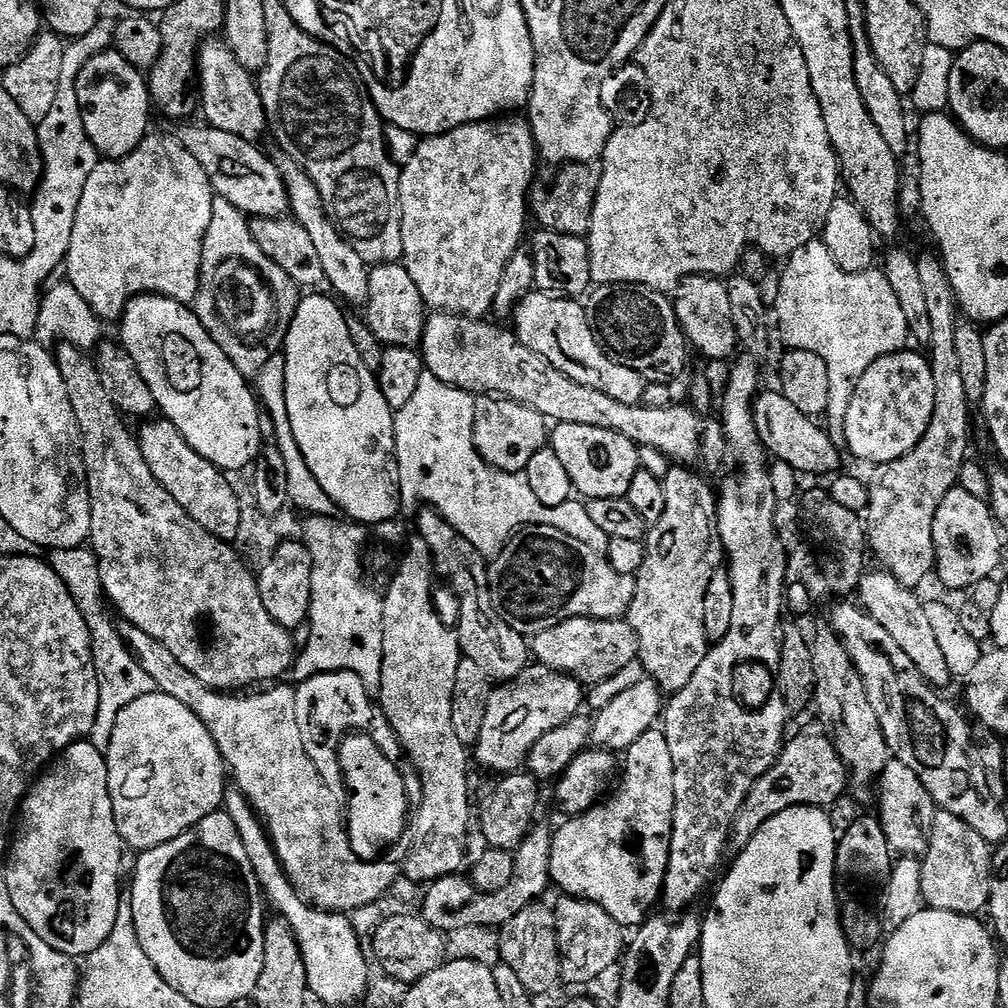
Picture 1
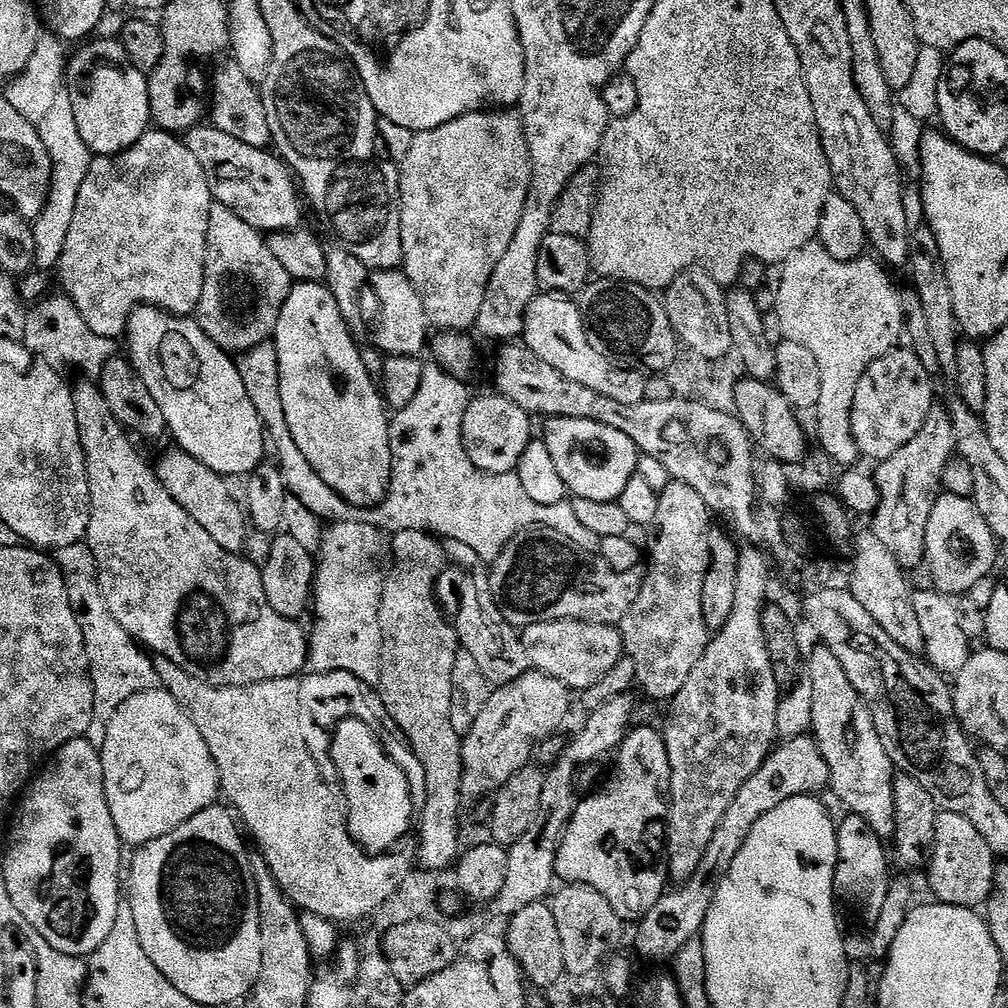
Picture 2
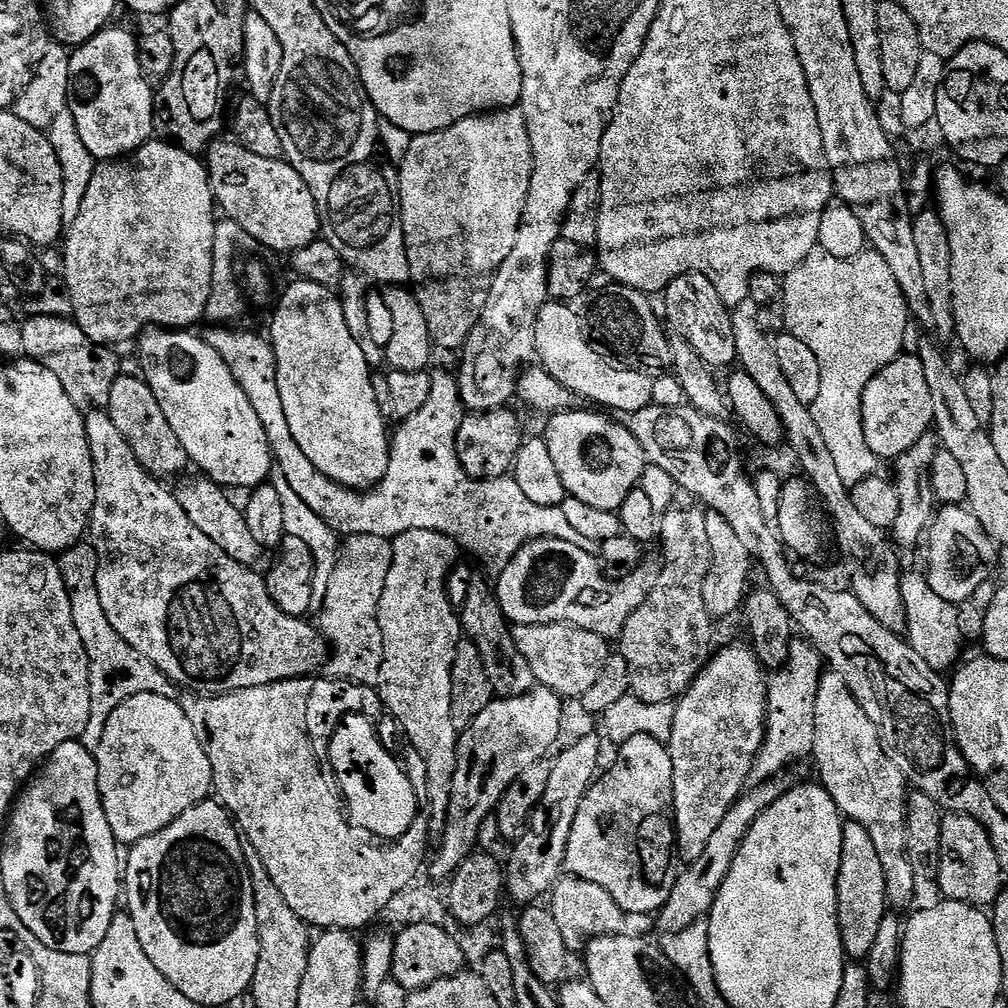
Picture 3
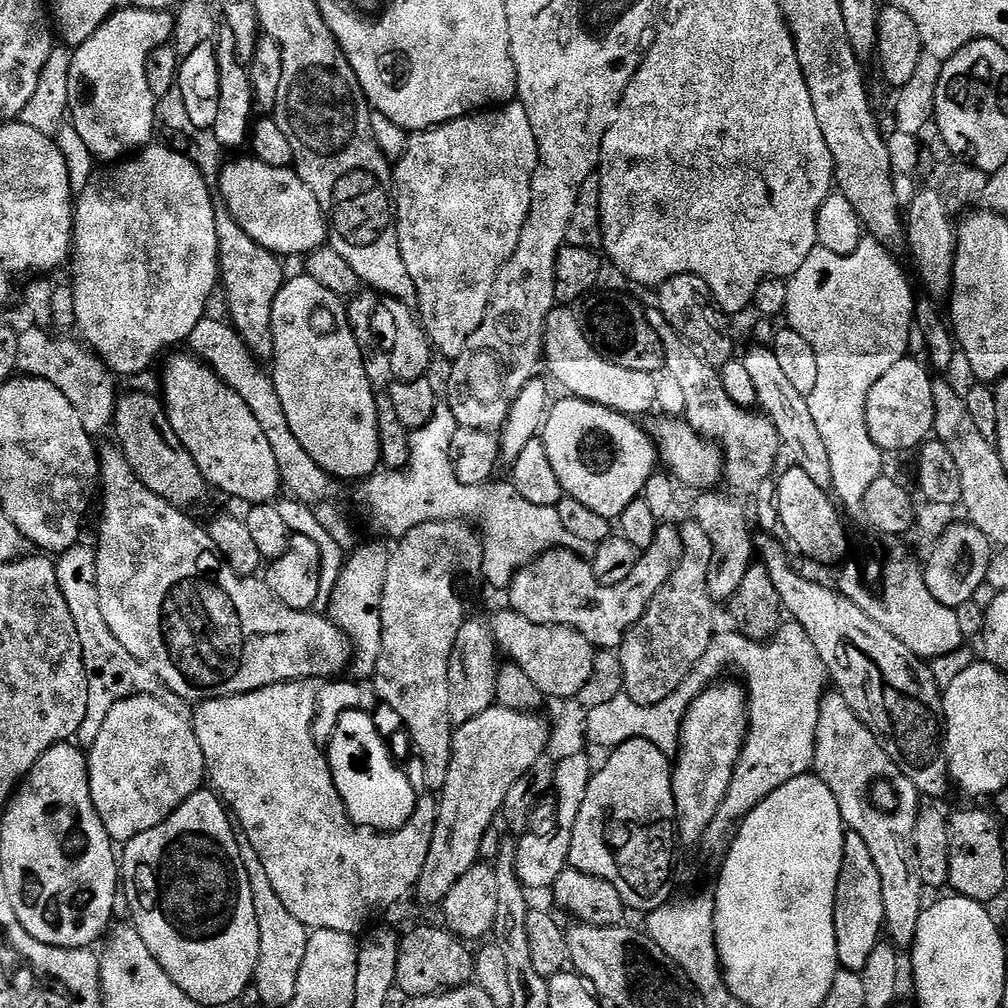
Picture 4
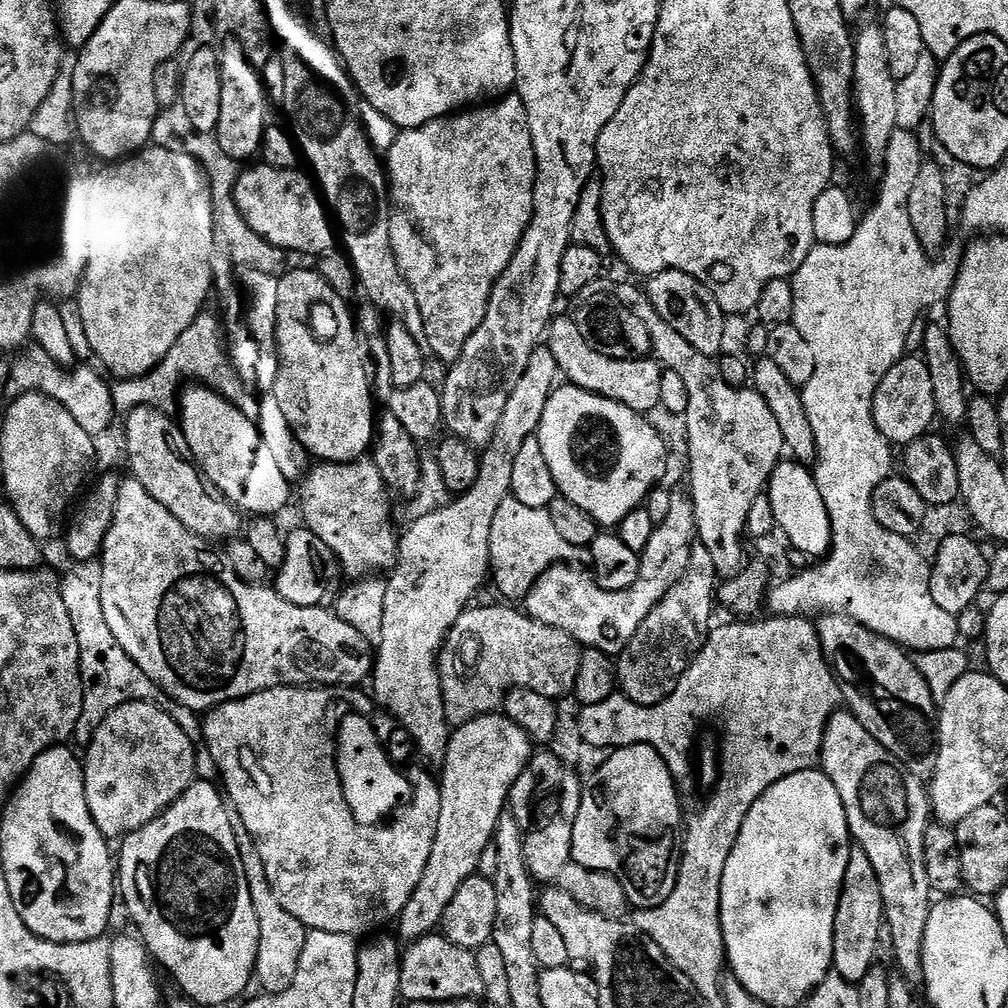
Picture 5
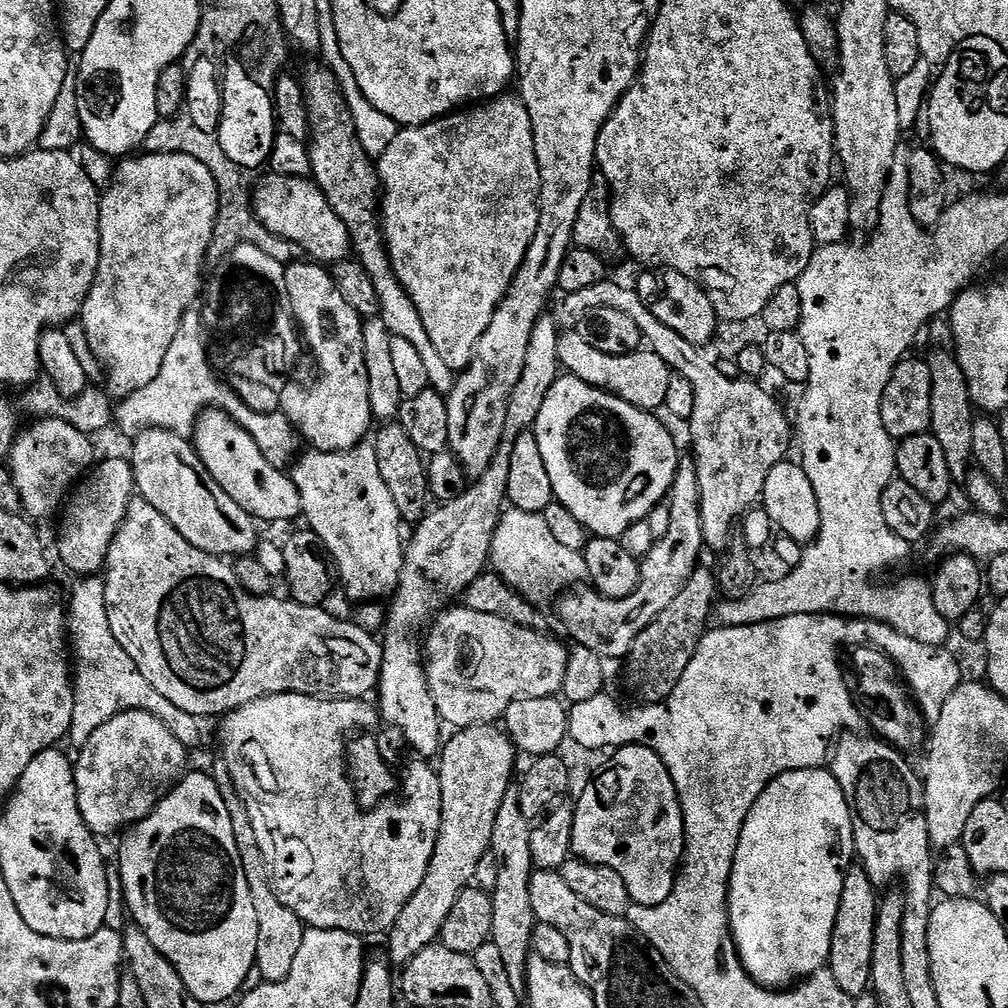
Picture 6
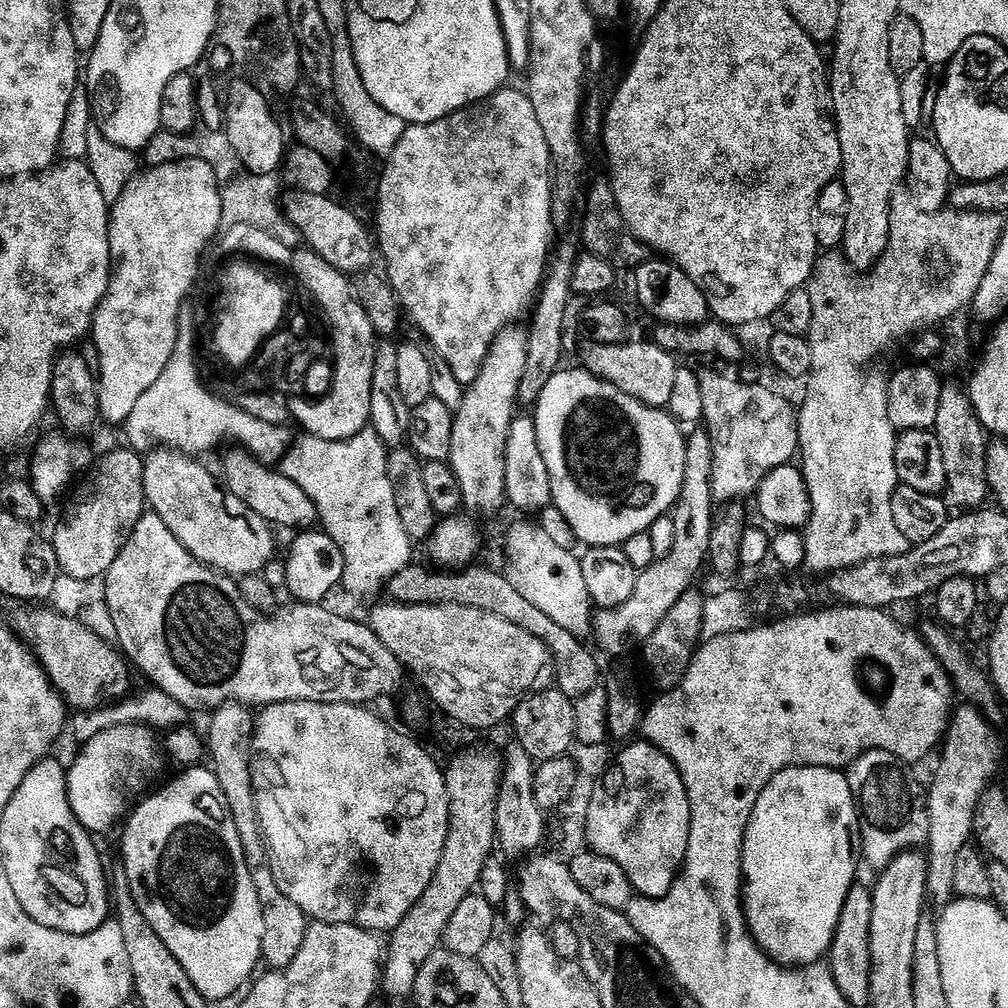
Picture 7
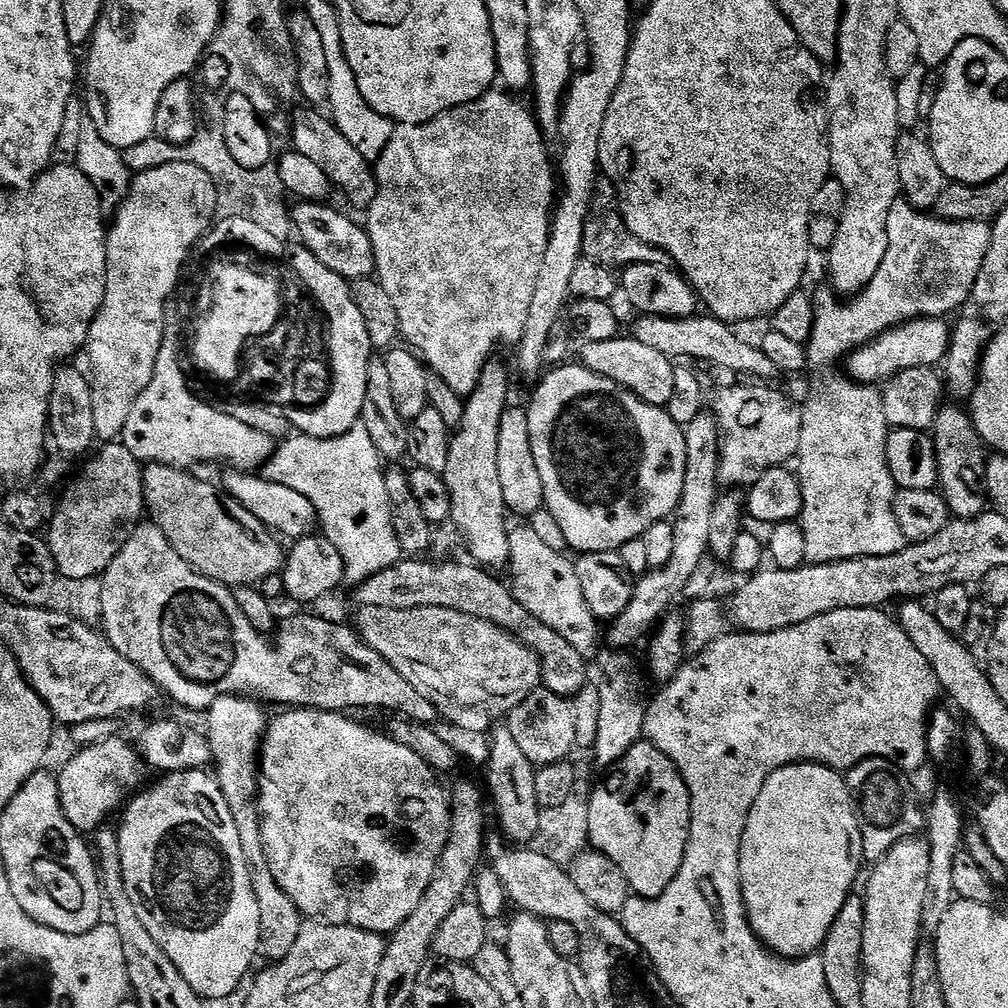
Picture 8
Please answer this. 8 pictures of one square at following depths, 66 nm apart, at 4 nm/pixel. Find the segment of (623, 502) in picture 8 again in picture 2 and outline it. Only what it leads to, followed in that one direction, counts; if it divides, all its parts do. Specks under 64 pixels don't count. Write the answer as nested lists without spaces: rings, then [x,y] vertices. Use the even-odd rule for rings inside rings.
[[[553,416],[547,424],[548,429],[542,433],[542,439],[569,493],[573,497],[590,498],[590,502],[619,501],[627,483],[637,475],[638,453],[634,442],[630,442],[630,438],[626,438],[626,434],[621,434],[619,430],[598,426],[598,422],[586,422],[582,418]]]

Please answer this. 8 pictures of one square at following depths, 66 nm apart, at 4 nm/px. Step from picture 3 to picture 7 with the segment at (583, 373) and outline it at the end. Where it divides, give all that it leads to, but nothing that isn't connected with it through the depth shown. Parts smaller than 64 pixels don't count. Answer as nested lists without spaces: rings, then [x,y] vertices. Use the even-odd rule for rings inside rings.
[[[585,343],[580,356],[583,367],[594,373],[600,380],[610,382],[622,394],[630,394],[638,402],[642,402],[651,408],[667,409],[670,402],[670,394],[673,393],[674,376],[678,367],[678,360],[673,353],[662,350],[659,344],[593,344]]]

